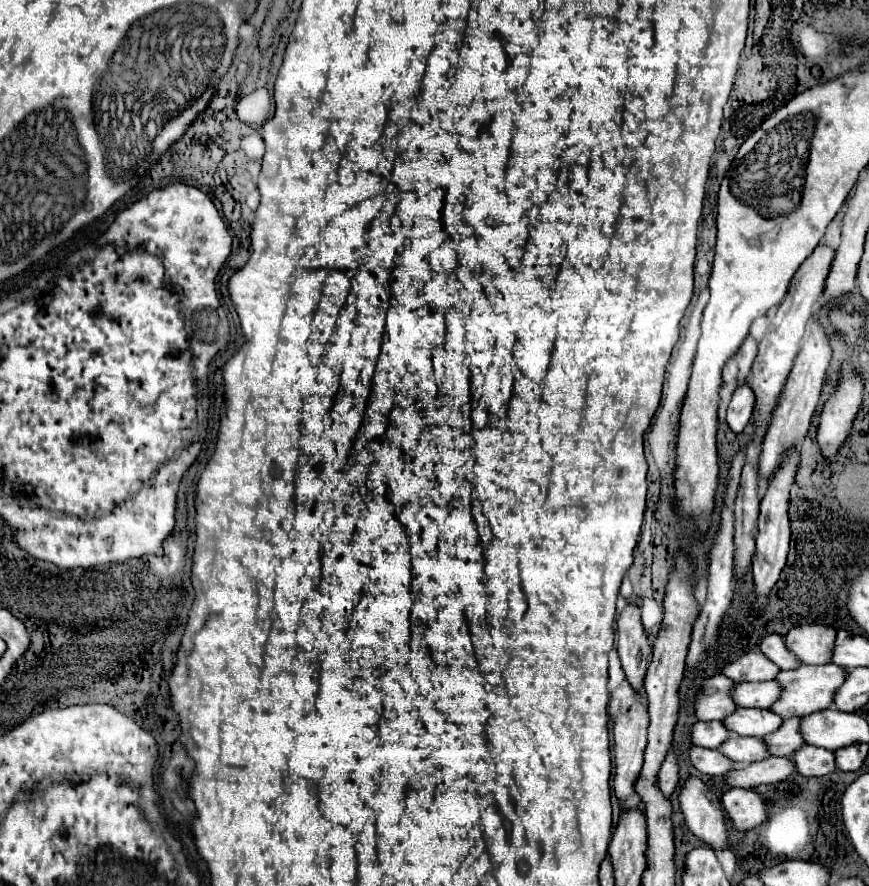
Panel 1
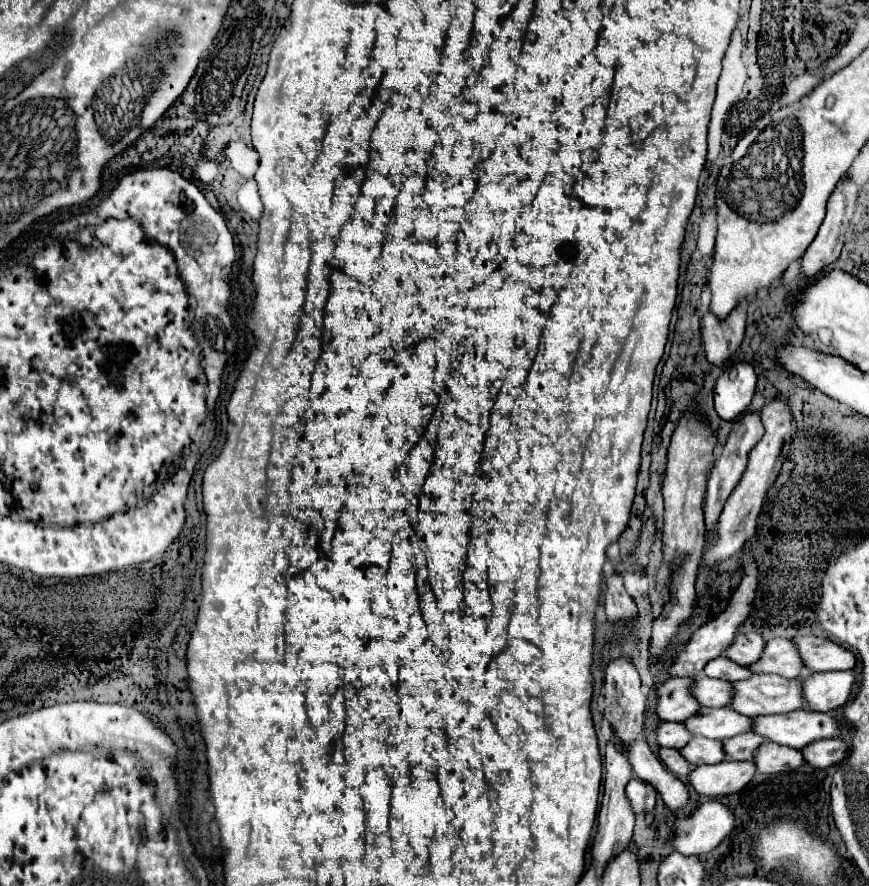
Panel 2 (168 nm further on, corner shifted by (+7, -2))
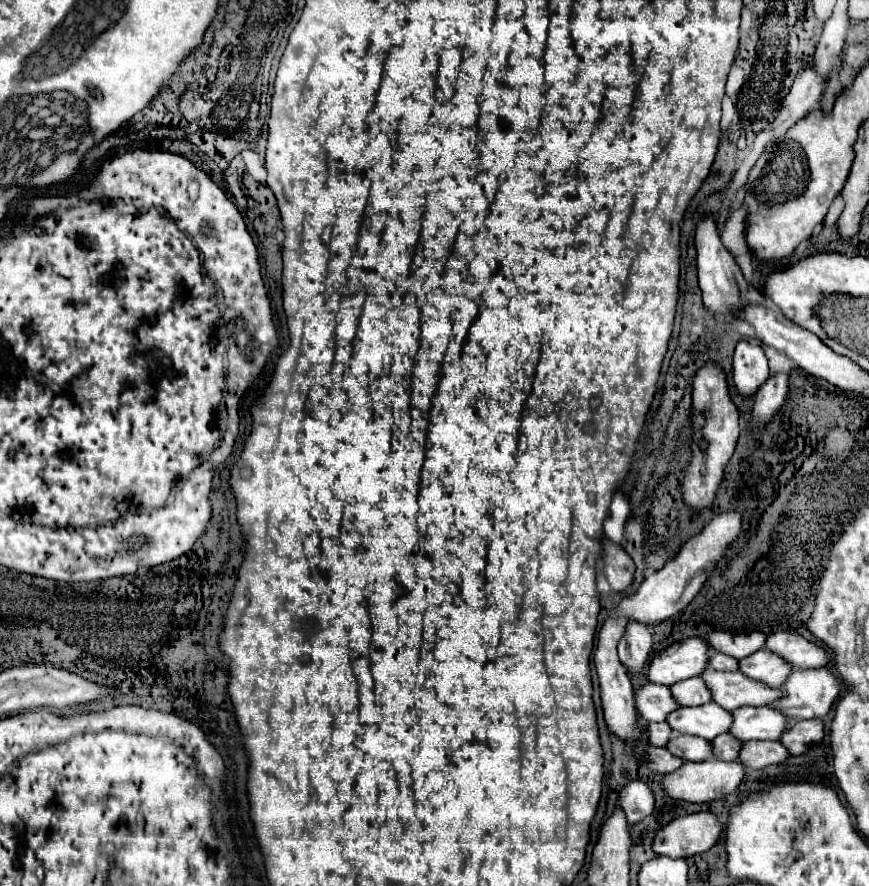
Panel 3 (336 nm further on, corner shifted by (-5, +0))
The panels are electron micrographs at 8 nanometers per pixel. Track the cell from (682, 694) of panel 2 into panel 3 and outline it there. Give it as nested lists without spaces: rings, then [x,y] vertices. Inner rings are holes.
[[[645,685],[635,691],[635,707],[639,715],[649,723],[663,721],[679,705],[671,697],[669,687],[665,685]]]

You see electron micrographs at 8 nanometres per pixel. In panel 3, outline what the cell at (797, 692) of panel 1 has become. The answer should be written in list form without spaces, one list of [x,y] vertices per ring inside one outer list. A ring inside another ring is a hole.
[[[705,669],[699,677],[709,687],[713,701],[719,703],[719,707],[725,707],[727,711],[733,711],[741,705],[761,707],[783,695],[781,689],[777,691],[759,681],[753,681],[753,679],[745,677],[741,671],[721,673],[721,671]]]

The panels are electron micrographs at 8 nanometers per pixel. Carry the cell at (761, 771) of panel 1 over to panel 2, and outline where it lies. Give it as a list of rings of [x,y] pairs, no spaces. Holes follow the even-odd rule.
[[[721,761],[717,765],[695,767],[689,781],[703,797],[725,797],[741,791],[755,773],[753,761]]]

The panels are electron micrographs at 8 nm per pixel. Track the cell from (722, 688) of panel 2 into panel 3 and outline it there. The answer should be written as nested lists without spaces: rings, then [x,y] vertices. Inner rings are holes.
[[[701,677],[685,679],[685,683],[673,683],[673,687],[669,689],[673,691],[673,699],[677,699],[681,707],[697,707],[711,701],[711,693]]]

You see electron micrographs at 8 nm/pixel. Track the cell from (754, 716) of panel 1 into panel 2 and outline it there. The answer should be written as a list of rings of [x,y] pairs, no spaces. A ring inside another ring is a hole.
[[[703,707],[695,717],[683,721],[683,725],[693,735],[703,735],[709,739],[729,739],[753,729],[753,719],[745,717],[729,707]]]

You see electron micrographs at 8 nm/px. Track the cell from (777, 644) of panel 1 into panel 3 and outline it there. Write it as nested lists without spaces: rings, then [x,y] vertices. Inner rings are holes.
[[[713,631],[705,637],[705,641],[711,645],[711,649],[731,655],[735,659],[743,659],[765,645],[765,635],[761,631],[751,633],[729,633],[729,631]]]

